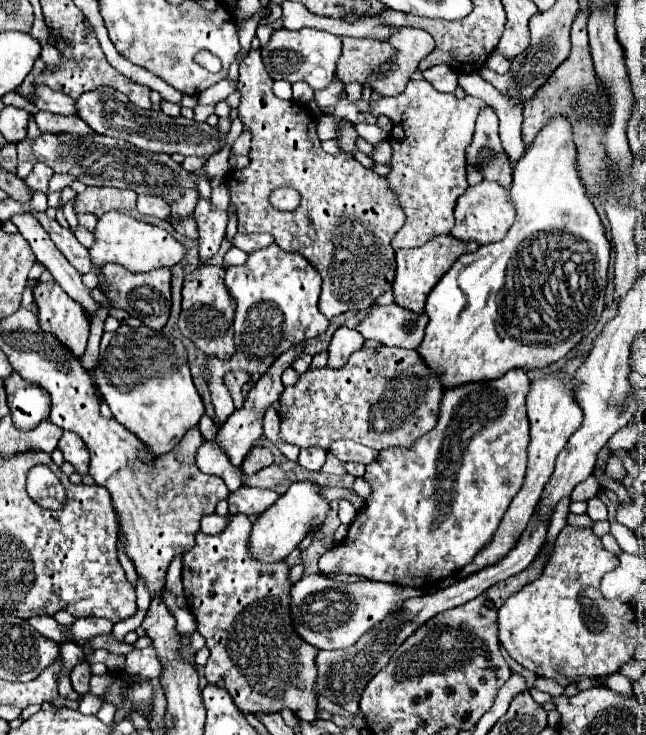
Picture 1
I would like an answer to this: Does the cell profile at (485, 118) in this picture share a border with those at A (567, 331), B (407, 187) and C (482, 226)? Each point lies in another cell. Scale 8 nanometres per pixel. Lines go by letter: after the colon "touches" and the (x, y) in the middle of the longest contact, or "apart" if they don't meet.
A: touches (512, 177)
B: touches (473, 134)
C: touches (497, 182)

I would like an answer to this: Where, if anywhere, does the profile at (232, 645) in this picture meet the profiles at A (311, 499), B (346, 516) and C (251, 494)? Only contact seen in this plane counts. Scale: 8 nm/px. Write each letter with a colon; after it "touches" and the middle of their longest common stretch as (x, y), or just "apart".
A: touches (255, 556)
B: apart
C: touches (238, 514)

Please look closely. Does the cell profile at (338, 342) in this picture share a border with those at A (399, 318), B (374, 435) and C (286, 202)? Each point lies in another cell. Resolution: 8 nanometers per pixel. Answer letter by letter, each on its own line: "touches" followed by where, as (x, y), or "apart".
A: touches (359, 333)
B: touches (345, 361)
C: apart

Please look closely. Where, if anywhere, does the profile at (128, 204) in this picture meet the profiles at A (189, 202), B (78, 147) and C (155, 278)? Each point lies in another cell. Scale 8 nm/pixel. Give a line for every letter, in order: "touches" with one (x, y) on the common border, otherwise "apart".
A: apart
B: touches (114, 187)
C: apart

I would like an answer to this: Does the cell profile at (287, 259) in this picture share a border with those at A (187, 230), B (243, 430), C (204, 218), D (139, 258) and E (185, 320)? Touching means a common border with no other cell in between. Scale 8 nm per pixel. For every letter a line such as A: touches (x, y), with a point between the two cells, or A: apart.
A: apart
B: touches (275, 359)
C: apart
D: apart
E: touches (232, 324)

